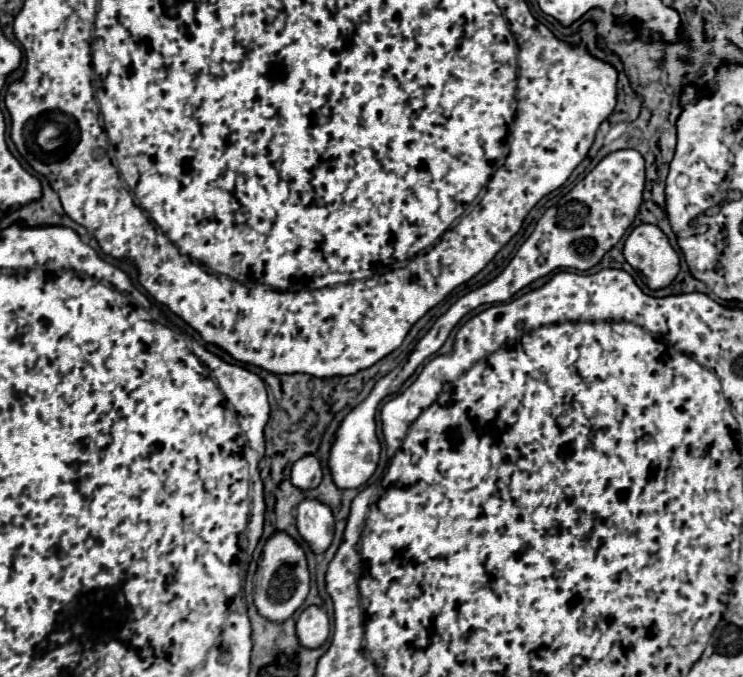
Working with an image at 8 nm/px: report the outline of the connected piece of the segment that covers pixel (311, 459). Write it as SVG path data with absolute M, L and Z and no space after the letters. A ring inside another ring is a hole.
M305 456L297 460L291 468L291 484L299 490L311 490L317 488L321 482L321 464L317 456Z

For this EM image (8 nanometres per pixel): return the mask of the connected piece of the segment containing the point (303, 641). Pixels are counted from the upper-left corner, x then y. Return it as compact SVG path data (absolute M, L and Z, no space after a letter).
M309 606L297 620L297 638L303 648L321 648L329 636L329 618L317 608Z

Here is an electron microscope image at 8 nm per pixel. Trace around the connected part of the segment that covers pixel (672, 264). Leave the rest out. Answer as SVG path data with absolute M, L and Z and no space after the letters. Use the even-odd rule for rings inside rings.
M639 224L625 240L625 260L645 274L651 290L669 286L679 272L679 256L667 236L653 224Z

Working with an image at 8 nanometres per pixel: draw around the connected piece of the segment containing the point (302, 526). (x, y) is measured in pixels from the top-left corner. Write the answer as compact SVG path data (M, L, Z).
M303 500L297 514L297 530L313 554L323 554L333 540L333 514L317 500Z

